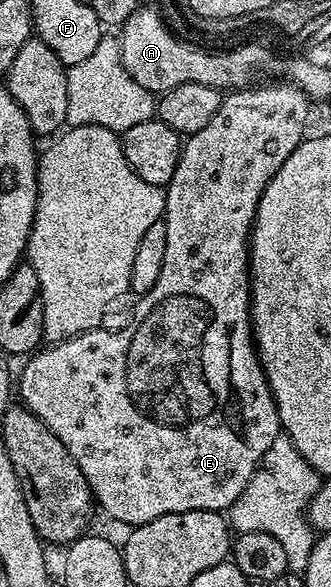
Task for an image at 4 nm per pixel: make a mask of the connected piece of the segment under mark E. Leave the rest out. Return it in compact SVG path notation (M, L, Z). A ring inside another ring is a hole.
M271 82L268 86L259 86L260 84L252 85L250 88L244 88L228 93L224 97L221 108L217 108L217 116L213 116L213 120L209 120L209 124L205 124L205 128L201 128L201 132L190 135L182 143L179 151L179 159L177 160L177 172L173 172L173 180L169 180L169 184L165 187L167 191L167 208L165 211L165 221L167 224L167 235L165 236L165 264L161 264L161 276L157 276L157 284L153 284L153 288L149 288L149 292L145 292L138 299L139 302L135 306L135 311L132 312L132 322L128 326L123 326L120 330L107 330L108 328L96 328L94 330L86 330L83 334L78 334L76 338L67 338L64 342L56 342L40 349L38 352L30 355L26 359L27 367L23 371L18 371L17 374L17 394L21 397L22 405L27 407L27 411L35 418L41 419L47 427L52 430L61 440L61 444L65 444L65 448L69 448L69 452L73 456L73 460L77 460L77 464L81 468L81 472L85 476L85 480L91 485L91 497L99 506L112 518L115 522L124 522L127 528L134 528L145 524L149 520L157 520L157 516L169 516L177 512L193 512L194 510L218 510L226 511L237 500L237 496L241 496L241 492L245 492L245 488L249 484L249 480L253 476L253 472L259 463L262 462L265 452L269 452L269 448L273 444L273 440L281 437L281 427L279 424L279 413L277 412L277 404L275 398L271 395L271 389L267 383L267 377L263 371L263 366L259 362L259 356L255 349L253 335L251 332L251 272L249 269L249 239L251 236L251 228L255 225L255 213L259 207L261 196L265 192L267 185L273 180L273 176L281 168L281 164L285 164L285 160L289 160L289 156L299 147L299 143L305 137L303 129L307 126L307 105L309 99L306 94L302 94L295 86L290 84L282 84Z

